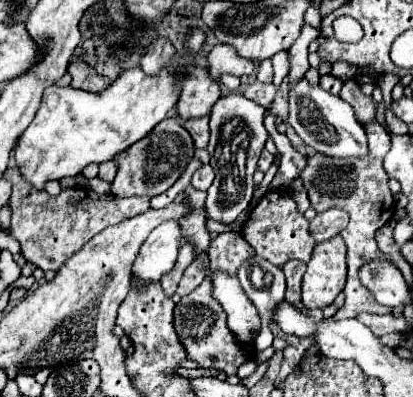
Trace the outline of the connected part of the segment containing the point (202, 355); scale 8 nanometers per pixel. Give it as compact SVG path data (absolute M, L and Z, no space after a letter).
M202 281L200 287L182 297L174 307L174 329L188 359L196 361L202 367L212 367L224 371L226 375L236 375L236 369L244 363L240 349L232 345L232 333L228 333L228 327L224 325L224 311L220 309L220 305L216 305L216 301L212 301L212 285L208 285L208 281Z

